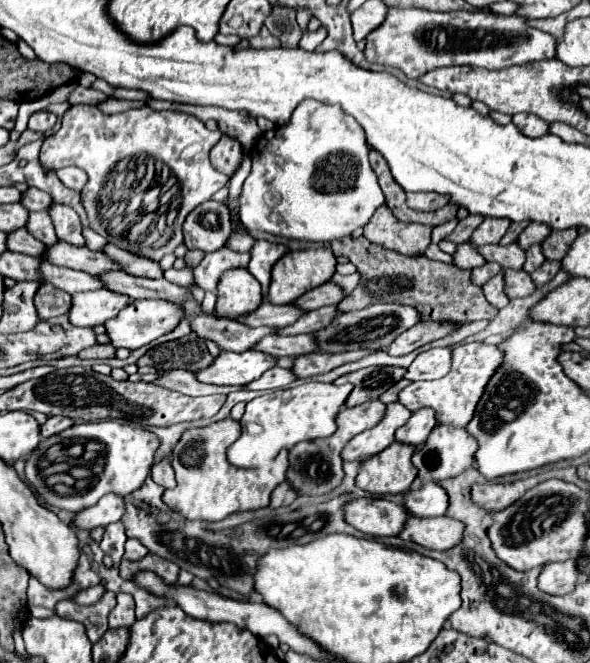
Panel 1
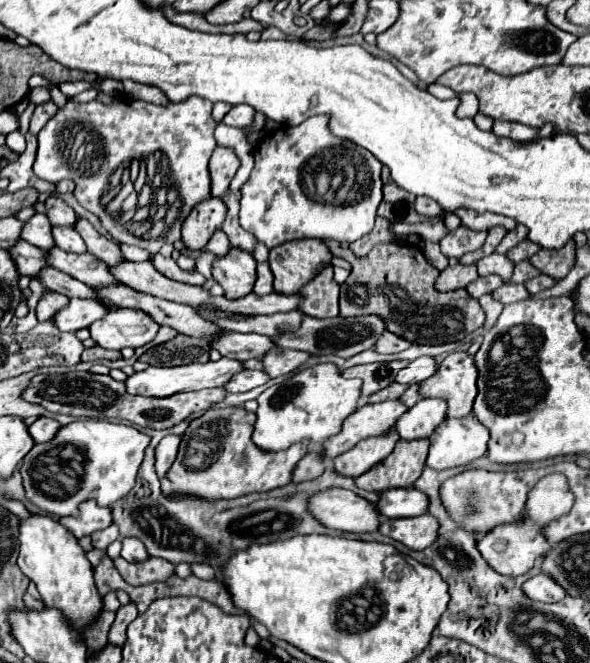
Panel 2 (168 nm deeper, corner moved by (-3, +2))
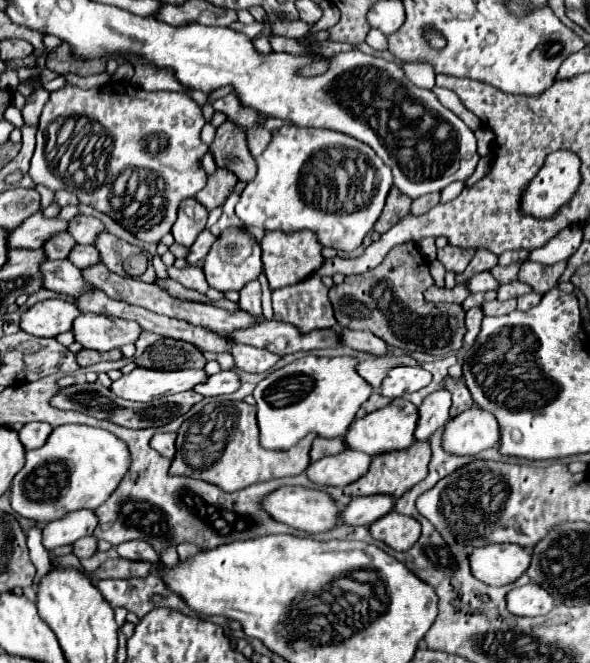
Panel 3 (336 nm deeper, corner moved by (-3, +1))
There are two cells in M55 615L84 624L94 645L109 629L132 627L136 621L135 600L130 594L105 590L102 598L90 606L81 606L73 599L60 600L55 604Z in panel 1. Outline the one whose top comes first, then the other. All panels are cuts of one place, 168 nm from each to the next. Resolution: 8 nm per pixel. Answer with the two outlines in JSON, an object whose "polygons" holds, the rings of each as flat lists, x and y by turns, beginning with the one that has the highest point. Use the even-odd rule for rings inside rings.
{"polygons":[[[105,590,102,598,92,605,80,605,72,600,60,600,55,604,55,615,81,622,86,628,92,645,99,642,109,630,109,614,117,603,117,594]],[[117,594,115,608,109,614,109,629,132,627,136,621,135,600,130,594]]]}

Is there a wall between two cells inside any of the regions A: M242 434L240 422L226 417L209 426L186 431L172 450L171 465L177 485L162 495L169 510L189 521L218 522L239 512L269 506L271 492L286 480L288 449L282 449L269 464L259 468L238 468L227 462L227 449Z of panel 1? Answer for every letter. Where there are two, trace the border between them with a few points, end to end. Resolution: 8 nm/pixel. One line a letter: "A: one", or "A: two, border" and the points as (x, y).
A: one

